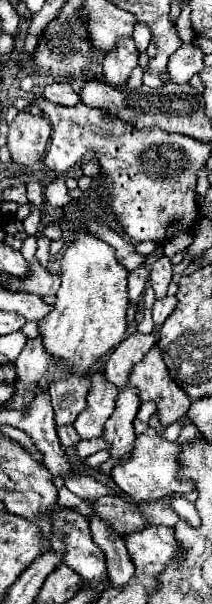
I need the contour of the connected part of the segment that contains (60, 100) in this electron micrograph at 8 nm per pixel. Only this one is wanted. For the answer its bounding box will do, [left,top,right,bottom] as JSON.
[43,83,81,107]

